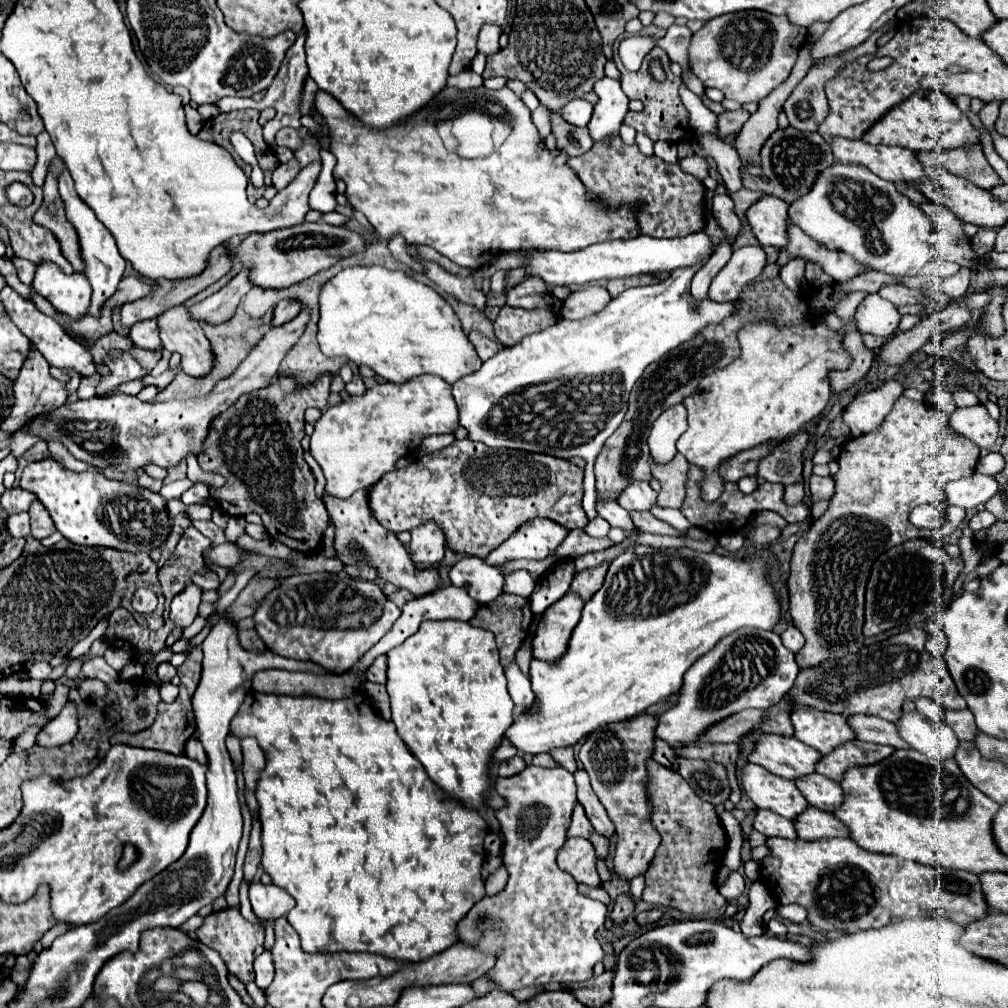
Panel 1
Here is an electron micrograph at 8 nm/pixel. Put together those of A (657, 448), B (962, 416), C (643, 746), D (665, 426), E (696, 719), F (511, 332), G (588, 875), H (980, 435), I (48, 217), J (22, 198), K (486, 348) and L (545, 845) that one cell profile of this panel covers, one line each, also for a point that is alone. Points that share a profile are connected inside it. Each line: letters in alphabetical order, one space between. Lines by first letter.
A D
B H
C
E
F
G
I
J
K
L

